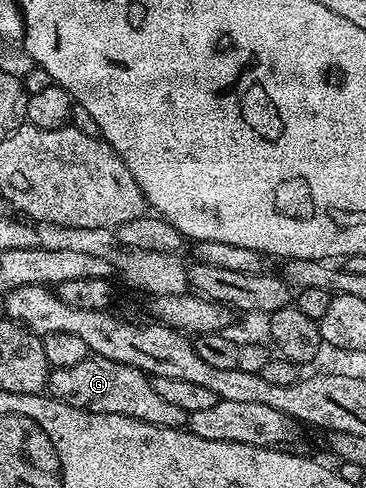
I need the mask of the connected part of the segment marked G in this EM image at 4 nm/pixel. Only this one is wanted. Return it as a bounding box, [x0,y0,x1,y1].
[47,355,189,429]

